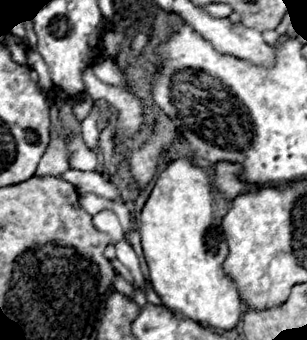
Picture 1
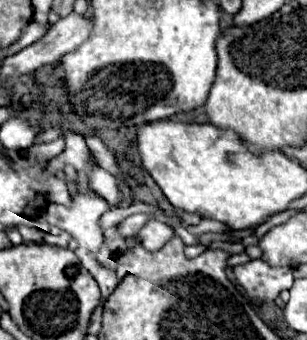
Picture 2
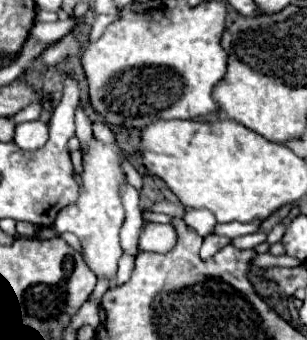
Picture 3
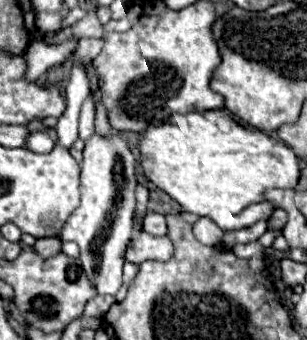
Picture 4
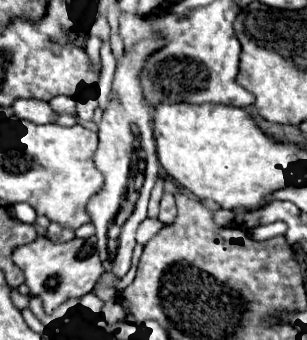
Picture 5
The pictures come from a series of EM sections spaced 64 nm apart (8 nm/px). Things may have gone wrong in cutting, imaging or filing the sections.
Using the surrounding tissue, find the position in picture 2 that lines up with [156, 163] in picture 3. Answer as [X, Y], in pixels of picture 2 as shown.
[144, 162]

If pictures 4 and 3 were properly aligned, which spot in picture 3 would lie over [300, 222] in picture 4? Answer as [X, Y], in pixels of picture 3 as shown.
[304, 229]

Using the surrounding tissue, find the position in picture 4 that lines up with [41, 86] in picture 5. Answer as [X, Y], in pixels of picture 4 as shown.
[25, 112]

